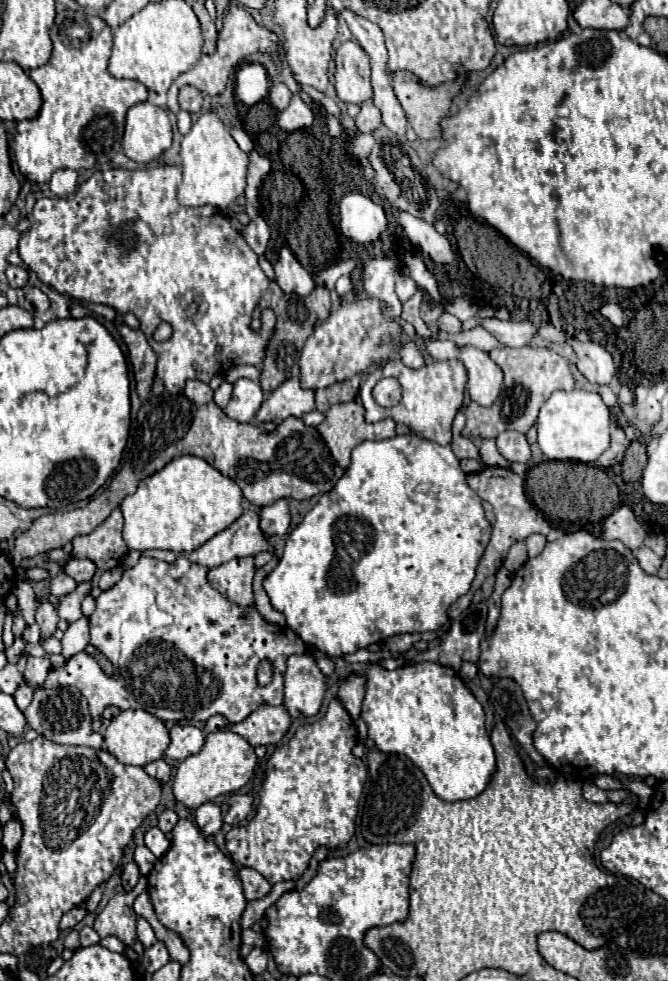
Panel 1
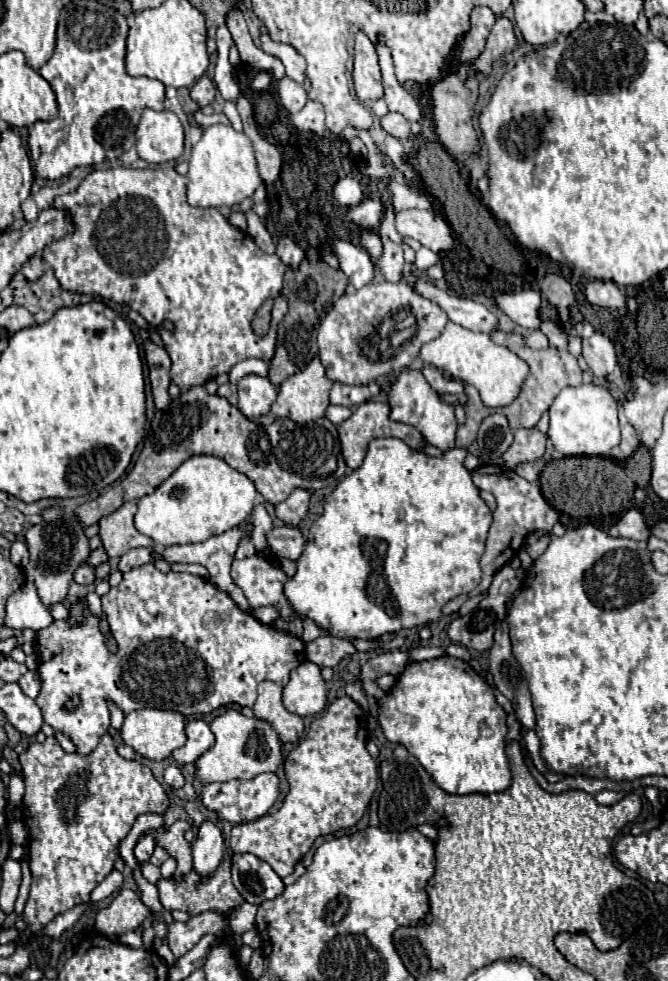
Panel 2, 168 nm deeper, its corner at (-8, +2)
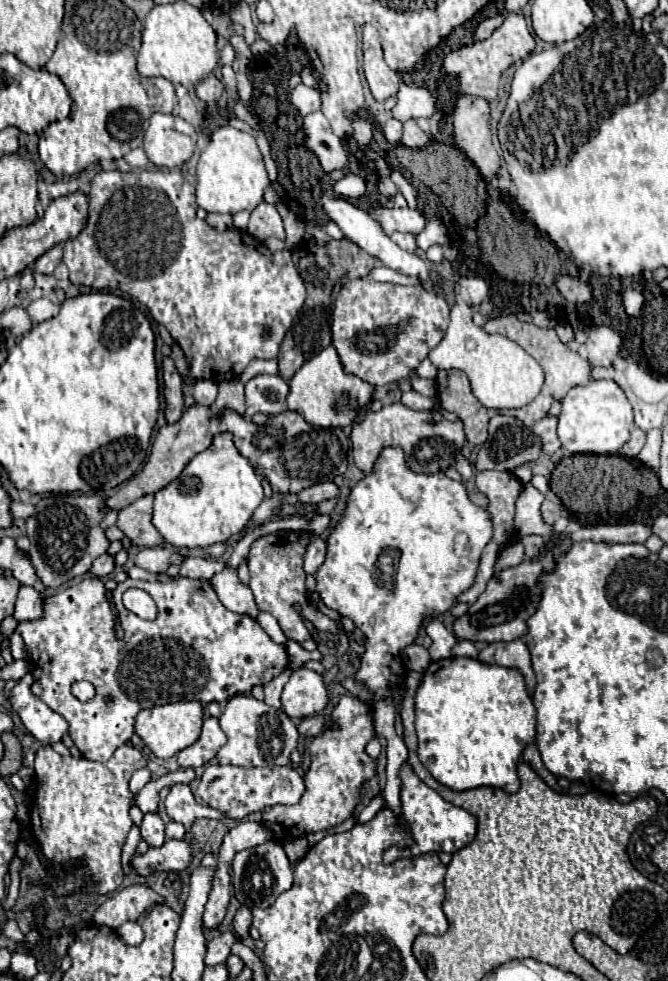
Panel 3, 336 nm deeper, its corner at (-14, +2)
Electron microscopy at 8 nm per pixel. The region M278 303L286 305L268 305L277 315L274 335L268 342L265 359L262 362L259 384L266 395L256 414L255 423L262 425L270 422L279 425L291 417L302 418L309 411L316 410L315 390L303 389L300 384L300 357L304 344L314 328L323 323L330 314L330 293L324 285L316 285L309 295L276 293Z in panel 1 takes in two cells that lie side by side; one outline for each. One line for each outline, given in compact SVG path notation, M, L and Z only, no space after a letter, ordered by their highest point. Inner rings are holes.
M316 285L309 295L295 295L276 293L278 295L278 303L286 305L268 305L277 315L277 323L275 325L274 335L268 342L265 359L262 362L259 384L265 395L277 389L286 379L297 377L300 374L300 357L304 344L308 340L314 328L323 323L330 314L330 293L324 285Z
M300 376L286 379L277 389L266 395L256 414L255 423L270 422L279 425L291 417L302 418L309 411L316 410L315 390L303 389Z

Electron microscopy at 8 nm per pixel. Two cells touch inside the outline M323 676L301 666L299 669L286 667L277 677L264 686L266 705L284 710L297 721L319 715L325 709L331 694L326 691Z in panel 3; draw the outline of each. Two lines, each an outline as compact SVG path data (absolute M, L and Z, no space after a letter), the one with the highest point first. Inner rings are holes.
M301 666L292 671L281 695L281 709L297 721L319 715L325 709L331 694L326 691L323 676Z
M286 667L282 673L278 674L277 677L272 678L269 683L264 686L264 700L266 705L270 705L270 707L275 707L277 709L281 709L281 695L282 690L284 689L284 685L288 682L288 678L292 673L292 669L290 667Z

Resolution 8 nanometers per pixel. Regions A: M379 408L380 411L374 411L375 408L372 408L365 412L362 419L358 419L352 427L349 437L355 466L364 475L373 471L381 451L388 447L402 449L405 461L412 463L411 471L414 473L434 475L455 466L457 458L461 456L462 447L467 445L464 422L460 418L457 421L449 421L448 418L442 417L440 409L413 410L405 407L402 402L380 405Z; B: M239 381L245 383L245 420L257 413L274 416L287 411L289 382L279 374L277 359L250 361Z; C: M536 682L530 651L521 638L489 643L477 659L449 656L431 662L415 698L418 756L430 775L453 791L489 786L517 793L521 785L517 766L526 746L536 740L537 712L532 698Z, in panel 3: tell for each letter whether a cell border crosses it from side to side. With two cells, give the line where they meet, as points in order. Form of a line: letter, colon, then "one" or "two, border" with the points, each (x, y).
A: one
B: two, border (278, 374), (258, 374), (245, 383)
C: two, border (478, 659), (483, 662), (517, 668), (523, 675), (527, 691), (531, 695)

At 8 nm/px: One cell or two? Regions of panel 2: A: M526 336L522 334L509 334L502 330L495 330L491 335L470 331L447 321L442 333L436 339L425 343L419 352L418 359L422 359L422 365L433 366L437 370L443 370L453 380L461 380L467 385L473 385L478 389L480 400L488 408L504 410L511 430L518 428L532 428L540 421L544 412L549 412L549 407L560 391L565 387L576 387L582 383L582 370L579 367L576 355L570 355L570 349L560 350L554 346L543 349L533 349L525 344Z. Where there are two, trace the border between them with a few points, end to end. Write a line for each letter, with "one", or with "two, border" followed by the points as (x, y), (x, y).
A: two, border (491, 335), (497, 344), (509, 348), (528, 367), (528, 373), (520, 389), (503, 409)

